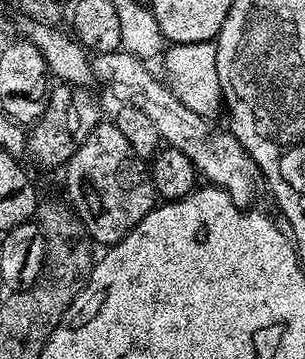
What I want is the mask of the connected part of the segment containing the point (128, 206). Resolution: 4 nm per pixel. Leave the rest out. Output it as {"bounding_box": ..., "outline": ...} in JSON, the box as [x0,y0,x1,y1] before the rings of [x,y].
{"bounding_box":[63,122,159,246],"outline":[[[112,122],[96,124],[91,134],[78,143],[63,175],[69,191],[68,203],[76,210],[77,217],[89,231],[89,239],[97,246],[118,244],[159,200],[146,161],[131,150],[127,138],[123,138]]]}

